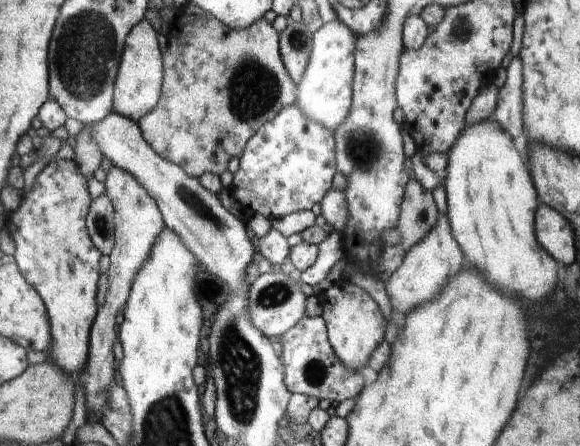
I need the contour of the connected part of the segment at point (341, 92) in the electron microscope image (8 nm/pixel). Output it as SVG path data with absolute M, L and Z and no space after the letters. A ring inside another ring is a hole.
M340 19L323 23L313 33L313 45L309 61L296 87L296 104L305 112L308 121L319 122L334 132L347 117L351 107L353 76L355 71L354 49L357 36Z

